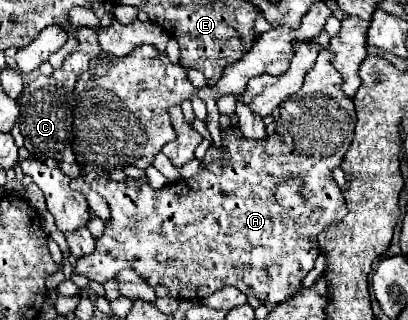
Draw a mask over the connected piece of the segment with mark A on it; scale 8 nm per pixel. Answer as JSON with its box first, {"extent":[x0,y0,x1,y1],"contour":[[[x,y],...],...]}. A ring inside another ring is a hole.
{"extent":[74,50,356,304],"contour":[[[320,50],[300,92],[288,96],[288,100],[280,104],[280,118],[266,128],[266,140],[246,140],[240,130],[232,128],[224,132],[222,144],[230,158],[222,162],[222,174],[212,174],[204,168],[196,176],[168,184],[162,190],[152,190],[144,178],[130,178],[126,182],[114,182],[110,178],[94,180],[90,188],[108,202],[112,212],[102,238],[96,240],[94,254],[80,258],[74,272],[78,270],[78,274],[104,284],[121,270],[132,268],[140,272],[150,286],[168,286],[170,296],[178,300],[202,300],[226,286],[236,286],[246,296],[256,296],[270,304],[290,300],[300,290],[302,280],[314,268],[320,254],[316,236],[330,224],[340,222],[348,212],[346,200],[332,176],[332,170],[340,166],[342,156],[350,148],[356,124],[354,102],[340,92],[342,82],[340,72],[332,66],[332,52]],[[288,174],[304,180],[304,194],[308,200],[304,206],[284,208],[276,202],[274,188]]]}

